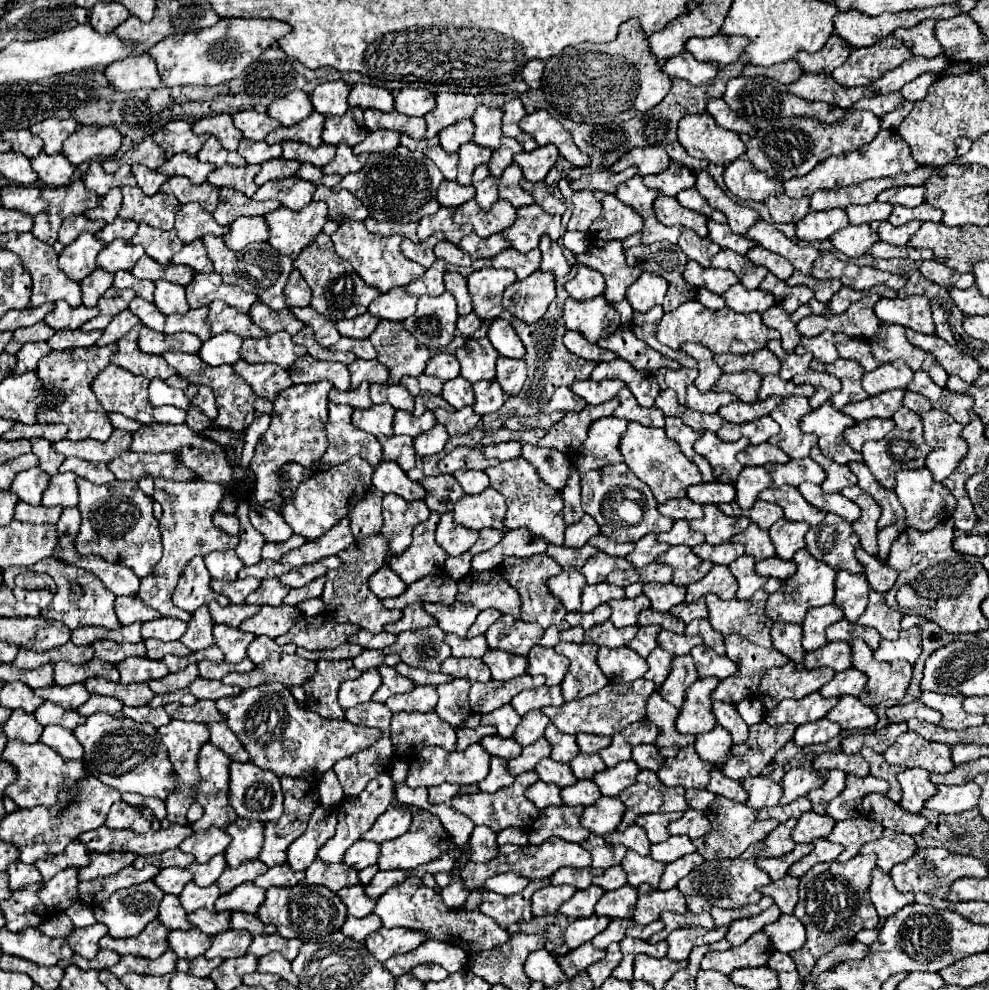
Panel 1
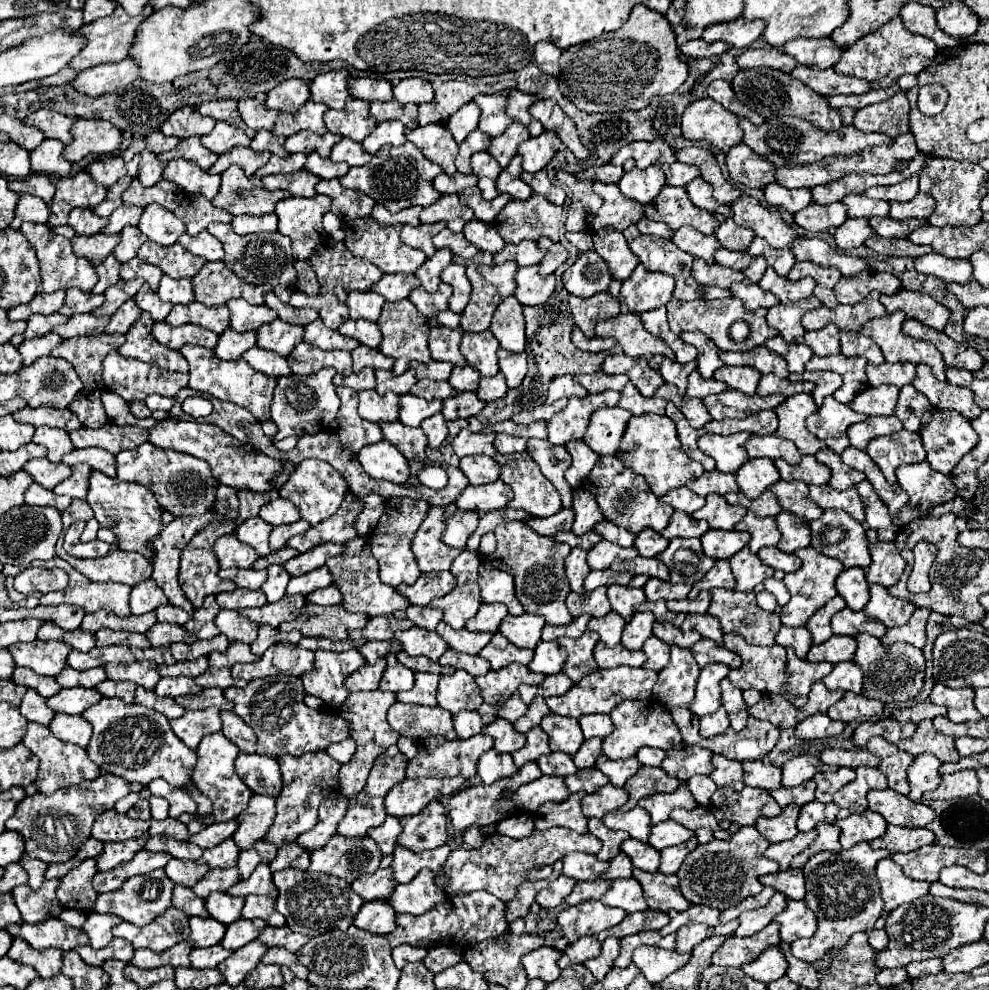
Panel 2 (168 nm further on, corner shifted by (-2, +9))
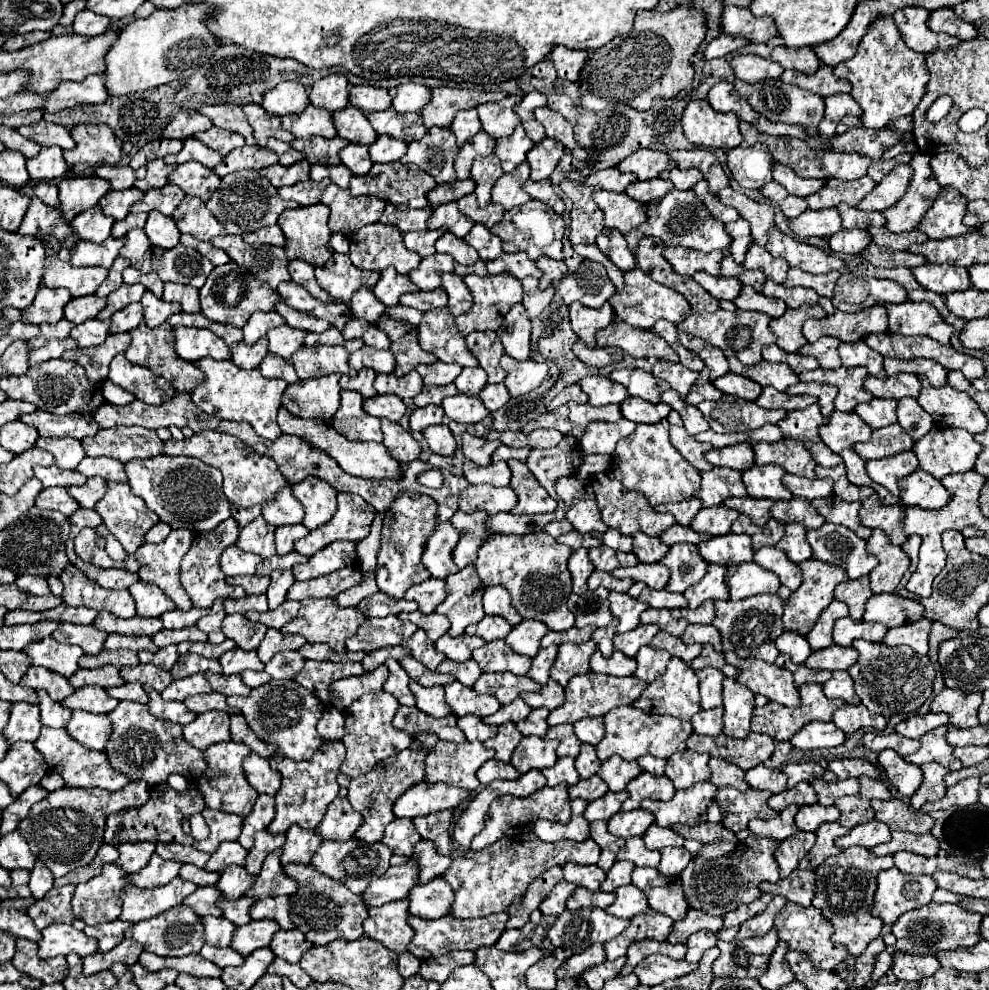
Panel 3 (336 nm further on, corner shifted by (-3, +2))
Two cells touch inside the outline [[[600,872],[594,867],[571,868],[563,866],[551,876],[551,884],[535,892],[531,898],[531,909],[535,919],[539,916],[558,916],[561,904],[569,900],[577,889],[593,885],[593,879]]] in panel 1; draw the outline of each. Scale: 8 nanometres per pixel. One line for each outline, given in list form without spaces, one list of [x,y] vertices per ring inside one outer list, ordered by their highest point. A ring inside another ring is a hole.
[[[563,866],[551,876],[552,885],[570,885],[576,889],[585,889],[593,885],[593,879],[600,872],[594,867],[587,868],[571,868]]]
[[[552,885],[545,886],[535,892],[531,898],[531,909],[535,919],[539,916],[548,916],[555,914],[558,916],[561,904],[569,900],[577,889],[570,885]]]

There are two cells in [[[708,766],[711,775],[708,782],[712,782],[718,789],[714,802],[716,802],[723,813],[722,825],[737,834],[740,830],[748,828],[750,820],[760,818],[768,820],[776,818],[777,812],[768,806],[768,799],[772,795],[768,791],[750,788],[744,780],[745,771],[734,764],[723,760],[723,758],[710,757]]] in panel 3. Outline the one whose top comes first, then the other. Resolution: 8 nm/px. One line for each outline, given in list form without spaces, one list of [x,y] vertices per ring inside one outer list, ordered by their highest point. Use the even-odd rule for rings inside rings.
[[[710,757],[708,766],[711,775],[708,782],[712,782],[717,789],[733,787],[745,791],[750,786],[744,780],[745,771],[723,758]]]
[[[722,787],[717,791],[716,802],[723,813],[722,825],[737,834],[748,828],[750,820],[776,818],[777,812],[768,806],[772,794],[768,791],[748,788],[745,791],[733,787]]]

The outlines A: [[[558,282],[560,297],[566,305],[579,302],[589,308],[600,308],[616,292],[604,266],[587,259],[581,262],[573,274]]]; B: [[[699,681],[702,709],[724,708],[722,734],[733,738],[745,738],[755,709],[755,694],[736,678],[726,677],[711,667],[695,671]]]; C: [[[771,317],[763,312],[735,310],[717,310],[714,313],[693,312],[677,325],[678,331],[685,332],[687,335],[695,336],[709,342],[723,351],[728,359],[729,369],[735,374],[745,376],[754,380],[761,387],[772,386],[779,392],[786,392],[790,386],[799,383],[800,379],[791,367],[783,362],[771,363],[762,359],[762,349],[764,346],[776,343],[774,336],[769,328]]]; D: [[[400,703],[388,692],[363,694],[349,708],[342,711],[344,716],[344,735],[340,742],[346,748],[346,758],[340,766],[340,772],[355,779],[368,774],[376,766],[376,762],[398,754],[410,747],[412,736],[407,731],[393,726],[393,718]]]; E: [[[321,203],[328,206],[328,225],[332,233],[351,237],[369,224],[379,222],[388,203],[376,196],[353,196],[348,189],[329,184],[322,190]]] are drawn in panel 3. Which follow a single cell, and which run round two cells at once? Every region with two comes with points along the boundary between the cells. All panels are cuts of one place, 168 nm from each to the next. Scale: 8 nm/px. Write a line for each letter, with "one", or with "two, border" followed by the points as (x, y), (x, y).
A: one
B: two, border (726, 677), (721, 683), (722, 706)
C: two, border (727, 358), (730, 355), (734, 355), (745, 365), (751, 365), (761, 359)
D: one
E: one

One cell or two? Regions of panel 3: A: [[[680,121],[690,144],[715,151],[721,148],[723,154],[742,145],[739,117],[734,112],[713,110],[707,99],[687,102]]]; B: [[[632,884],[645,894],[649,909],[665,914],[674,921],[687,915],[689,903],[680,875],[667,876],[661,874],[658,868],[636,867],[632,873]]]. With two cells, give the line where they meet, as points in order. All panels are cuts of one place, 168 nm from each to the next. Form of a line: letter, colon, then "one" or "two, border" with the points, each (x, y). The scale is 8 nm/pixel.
A: one
B: one

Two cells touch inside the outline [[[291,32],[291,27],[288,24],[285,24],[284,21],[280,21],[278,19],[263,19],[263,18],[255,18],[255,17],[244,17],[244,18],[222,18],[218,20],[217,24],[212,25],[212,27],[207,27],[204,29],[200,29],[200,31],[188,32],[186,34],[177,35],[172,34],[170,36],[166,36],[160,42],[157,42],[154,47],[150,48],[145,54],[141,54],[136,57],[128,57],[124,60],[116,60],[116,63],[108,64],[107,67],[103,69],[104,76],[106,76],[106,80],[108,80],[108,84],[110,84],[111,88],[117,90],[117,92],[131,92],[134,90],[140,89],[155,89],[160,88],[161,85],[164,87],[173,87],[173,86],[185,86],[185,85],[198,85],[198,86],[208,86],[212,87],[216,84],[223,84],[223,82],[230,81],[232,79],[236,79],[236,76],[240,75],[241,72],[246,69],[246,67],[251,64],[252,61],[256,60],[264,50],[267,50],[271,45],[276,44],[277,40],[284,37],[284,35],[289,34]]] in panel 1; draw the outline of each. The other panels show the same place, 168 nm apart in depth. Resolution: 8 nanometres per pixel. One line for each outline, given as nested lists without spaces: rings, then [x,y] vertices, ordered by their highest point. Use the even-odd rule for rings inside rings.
[[[255,17],[222,18],[212,27],[200,29],[200,31],[186,34],[172,34],[166,36],[154,47],[147,51],[152,57],[160,75],[161,85],[164,87],[198,85],[212,87],[216,84],[236,79],[246,67],[256,60],[264,50],[276,44],[277,40],[291,32],[291,27],[278,19],[263,19]]]
[[[147,53],[116,60],[116,63],[108,64],[103,71],[108,84],[117,92],[161,87],[156,63]]]

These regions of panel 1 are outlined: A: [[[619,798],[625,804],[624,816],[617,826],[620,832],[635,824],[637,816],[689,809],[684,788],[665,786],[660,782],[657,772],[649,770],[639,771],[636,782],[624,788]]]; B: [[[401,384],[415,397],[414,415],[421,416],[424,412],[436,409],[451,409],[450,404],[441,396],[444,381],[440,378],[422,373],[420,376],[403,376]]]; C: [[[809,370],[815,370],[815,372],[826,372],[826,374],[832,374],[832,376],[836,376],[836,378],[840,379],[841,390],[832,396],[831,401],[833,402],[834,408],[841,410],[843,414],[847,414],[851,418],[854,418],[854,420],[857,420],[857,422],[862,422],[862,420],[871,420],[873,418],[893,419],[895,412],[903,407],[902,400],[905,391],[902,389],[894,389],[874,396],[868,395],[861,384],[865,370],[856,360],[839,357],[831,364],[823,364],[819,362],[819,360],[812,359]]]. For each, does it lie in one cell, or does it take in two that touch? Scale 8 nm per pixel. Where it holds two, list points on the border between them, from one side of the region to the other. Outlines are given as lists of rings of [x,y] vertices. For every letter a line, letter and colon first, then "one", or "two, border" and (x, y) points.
A: one
B: two, border (440, 395), (429, 391), (422, 391), (414, 396)
C: two, border (868, 397), (848, 403), (841, 411)

